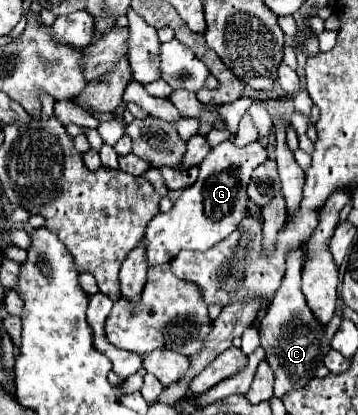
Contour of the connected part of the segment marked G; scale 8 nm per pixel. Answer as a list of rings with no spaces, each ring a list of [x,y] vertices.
[[[231,140],[217,144],[207,158],[199,164],[199,178],[193,186],[185,188],[169,212],[159,212],[147,226],[147,258],[149,264],[171,262],[181,250],[209,250],[231,232],[235,232],[243,218],[249,214],[247,186],[253,170],[269,158],[267,148],[259,142],[237,146]]]

